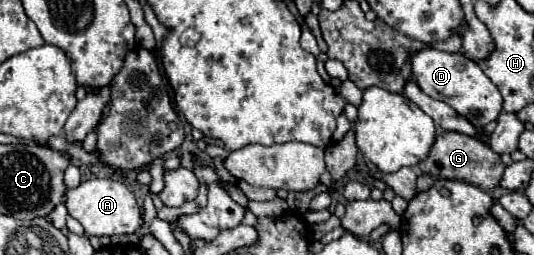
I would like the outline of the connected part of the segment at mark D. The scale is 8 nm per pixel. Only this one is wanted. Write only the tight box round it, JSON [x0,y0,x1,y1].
[411,49,503,127]

